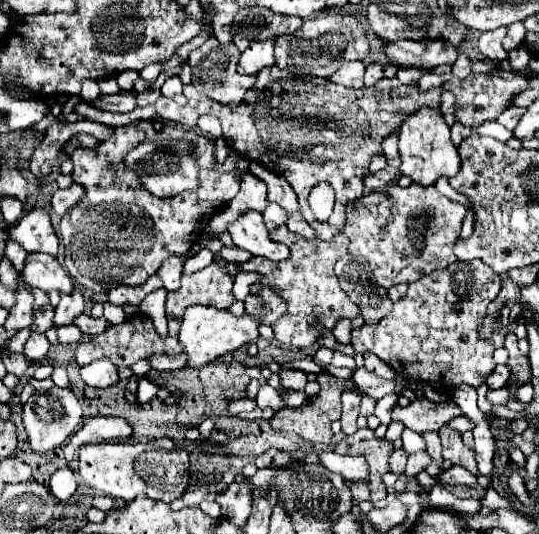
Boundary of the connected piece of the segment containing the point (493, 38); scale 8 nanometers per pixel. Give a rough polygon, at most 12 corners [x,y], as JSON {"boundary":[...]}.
{"boundary":[[506,28],[480,36],[480,54],[488,60],[506,60],[502,48]]}

